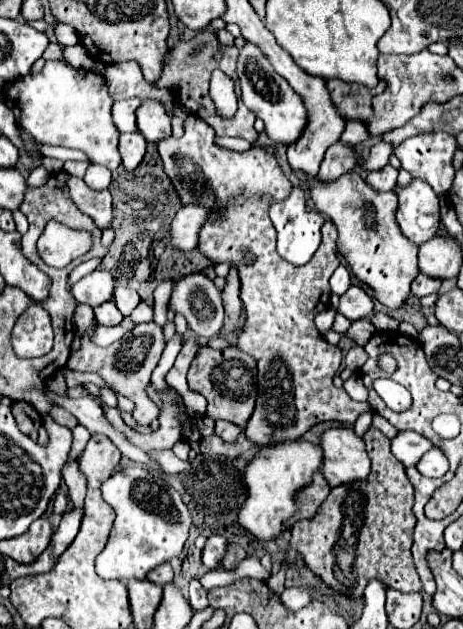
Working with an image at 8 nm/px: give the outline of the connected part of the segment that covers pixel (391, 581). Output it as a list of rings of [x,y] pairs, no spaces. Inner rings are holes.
[[[370,426],[370,430],[364,434],[364,442],[366,442],[366,452],[372,460],[372,472],[368,476],[368,482],[352,482],[352,484],[332,488],[332,492],[328,494],[328,498],[324,500],[324,504],[320,506],[318,514],[312,520],[304,518],[304,520],[298,520],[292,526],[290,548],[296,550],[302,556],[304,564],[324,584],[328,584],[332,590],[336,590],[338,594],[342,594],[350,600],[360,600],[362,594],[364,594],[364,588],[374,578],[380,580],[384,586],[394,588],[398,592],[420,592],[422,582],[420,582],[420,576],[416,572],[412,552],[410,552],[412,530],[414,530],[414,524],[416,524],[416,518],[412,514],[412,504],[414,504],[412,484],[406,478],[404,466],[390,452],[390,440],[380,430]],[[340,534],[342,534],[342,572],[340,572],[342,576],[336,576],[336,572],[334,572],[334,566],[336,566],[334,546],[336,546]]]

